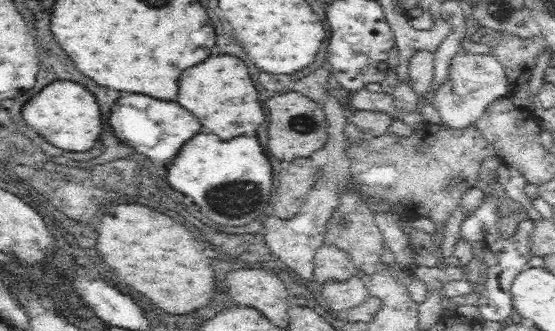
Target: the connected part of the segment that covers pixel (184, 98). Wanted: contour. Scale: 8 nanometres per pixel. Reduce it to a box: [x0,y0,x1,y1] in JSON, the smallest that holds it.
[177,54,263,138]

